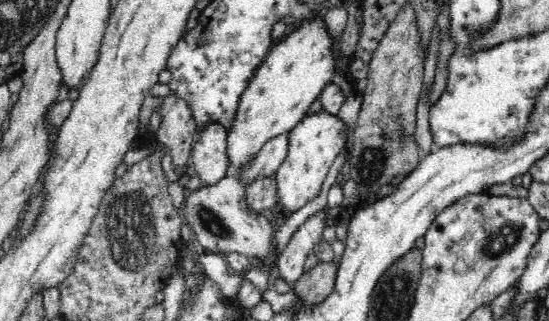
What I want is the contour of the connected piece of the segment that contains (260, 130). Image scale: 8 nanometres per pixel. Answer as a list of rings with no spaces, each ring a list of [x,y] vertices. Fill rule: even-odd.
[[[323,17],[300,22],[300,27],[289,36],[281,38],[268,54],[268,58],[255,71],[247,88],[241,93],[237,111],[226,129],[226,174],[239,180],[247,178],[265,144],[283,132],[291,132],[303,119],[311,103],[320,96],[327,83],[335,83],[343,102],[352,88],[345,78],[349,59],[340,58],[341,72],[334,74],[336,59],[331,51],[332,40],[324,26]]]

